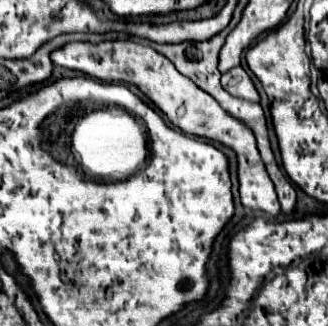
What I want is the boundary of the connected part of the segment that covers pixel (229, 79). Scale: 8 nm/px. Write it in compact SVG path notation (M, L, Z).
M233 67L231 71L223 73L221 85L233 97L241 97L241 99L247 99L247 101L259 101L259 93L257 93L251 77L245 73L243 67Z

